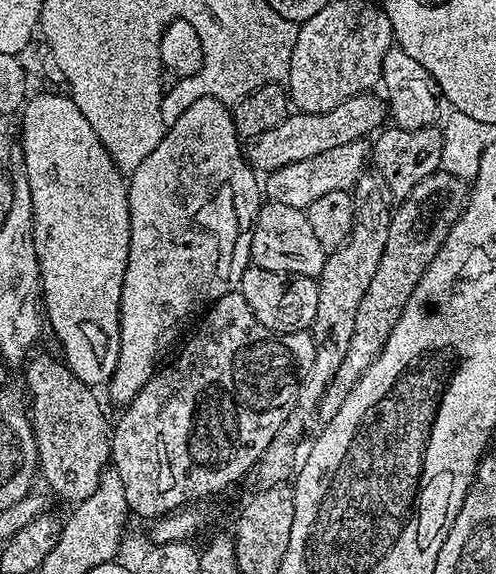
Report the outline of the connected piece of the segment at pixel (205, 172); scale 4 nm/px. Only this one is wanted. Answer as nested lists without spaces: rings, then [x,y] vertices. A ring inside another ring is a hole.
[[[196,97],[191,101],[193,103],[173,123],[171,120],[170,126],[164,132],[162,141],[158,141],[158,149],[154,149],[154,153],[150,153],[150,157],[146,157],[146,161],[142,161],[142,165],[138,165],[138,169],[131,172],[130,178],[127,180],[132,236],[130,237],[130,253],[128,254],[128,264],[126,265],[122,297],[120,298],[120,352],[118,353],[118,365],[114,369],[112,378],[106,384],[109,397],[114,402],[120,403],[119,405],[131,403],[132,398],[151,381],[158,370],[157,364],[161,362],[161,360],[159,361],[160,354],[167,349],[168,342],[175,337],[176,330],[180,327],[180,322],[191,311],[198,310],[200,306],[203,308],[205,305],[211,305],[217,299],[221,299],[226,293],[237,290],[242,281],[242,273],[250,265],[252,224],[258,210],[256,198],[261,198],[262,195],[261,188],[258,186],[257,172],[248,166],[245,152],[242,150],[242,140],[236,134],[236,126],[232,120],[231,110],[221,103],[219,99],[211,97]]]

